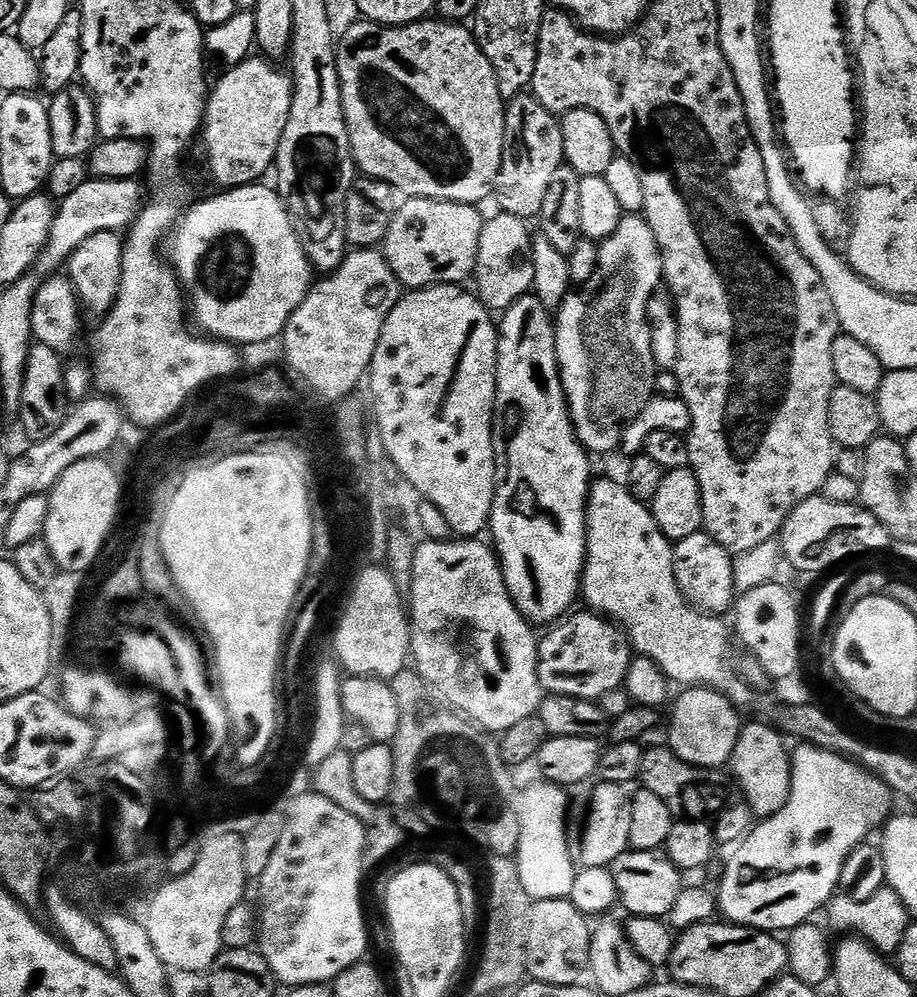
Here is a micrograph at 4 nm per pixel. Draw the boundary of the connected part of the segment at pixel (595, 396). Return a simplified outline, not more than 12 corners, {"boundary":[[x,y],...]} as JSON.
{"boundary":[[628,214],[555,313],[585,452],[616,452],[656,392],[664,267]]}

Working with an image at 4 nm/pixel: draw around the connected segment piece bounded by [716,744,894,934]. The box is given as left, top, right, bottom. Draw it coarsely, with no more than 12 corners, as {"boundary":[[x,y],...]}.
{"boundary":[[793,751],[790,798],[732,850],[719,913],[780,934],[893,813],[863,765]]}

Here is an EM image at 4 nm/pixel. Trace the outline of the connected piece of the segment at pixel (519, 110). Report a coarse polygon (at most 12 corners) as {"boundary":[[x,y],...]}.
{"boundary":[[507,101],[494,201],[532,222],[566,164],[560,120]]}

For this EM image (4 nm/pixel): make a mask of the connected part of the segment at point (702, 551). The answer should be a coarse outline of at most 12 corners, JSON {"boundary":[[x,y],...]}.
{"boundary":[[701,530],[674,544],[676,585],[724,614],[738,593],[733,553]]}

